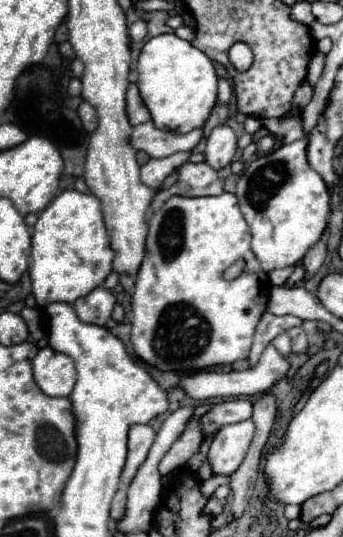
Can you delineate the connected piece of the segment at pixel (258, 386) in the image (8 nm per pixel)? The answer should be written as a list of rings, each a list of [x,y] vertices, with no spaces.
[[[269,345],[257,367],[255,369],[247,369],[247,371],[211,371],[211,369],[205,369],[205,371],[197,371],[197,373],[191,373],[191,375],[185,375],[183,381],[181,381],[181,389],[197,399],[197,401],[207,401],[207,399],[217,399],[217,397],[253,397],[253,395],[263,395],[263,393],[269,393],[269,389],[285,377],[285,373],[289,371],[289,361],[277,353],[277,349],[273,345]]]

